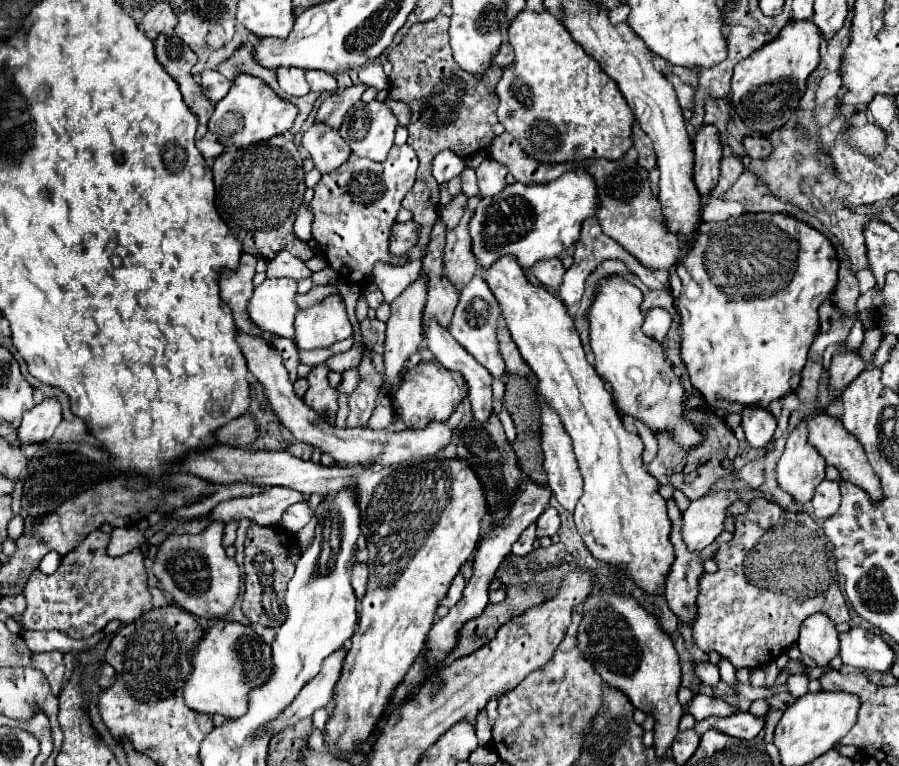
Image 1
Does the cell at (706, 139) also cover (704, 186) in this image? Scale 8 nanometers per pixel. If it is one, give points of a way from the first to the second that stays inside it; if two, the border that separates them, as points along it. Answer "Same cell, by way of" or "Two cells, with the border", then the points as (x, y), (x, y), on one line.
Same cell, by way of (710, 150)

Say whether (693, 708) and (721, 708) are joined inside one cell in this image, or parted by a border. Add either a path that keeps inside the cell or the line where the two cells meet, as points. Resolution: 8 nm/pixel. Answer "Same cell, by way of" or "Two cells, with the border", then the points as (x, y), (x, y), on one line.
Same cell, by way of (707, 708)

